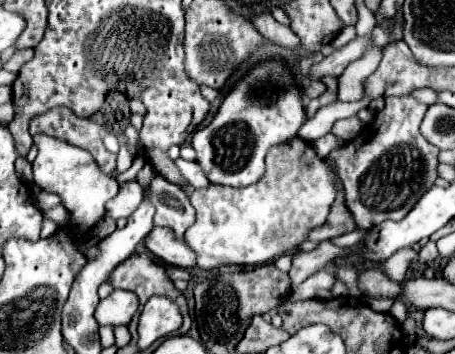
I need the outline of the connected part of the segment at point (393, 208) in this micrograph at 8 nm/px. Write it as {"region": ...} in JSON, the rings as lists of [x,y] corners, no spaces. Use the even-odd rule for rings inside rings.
{"region":[[[411,95],[387,97],[383,111],[375,115],[373,131],[363,131],[343,149],[331,153],[331,159],[337,163],[337,175],[345,187],[347,209],[353,213],[359,229],[371,229],[385,219],[403,219],[419,201],[421,193],[437,179],[439,149],[429,145],[419,133],[425,111],[427,105]]]}

